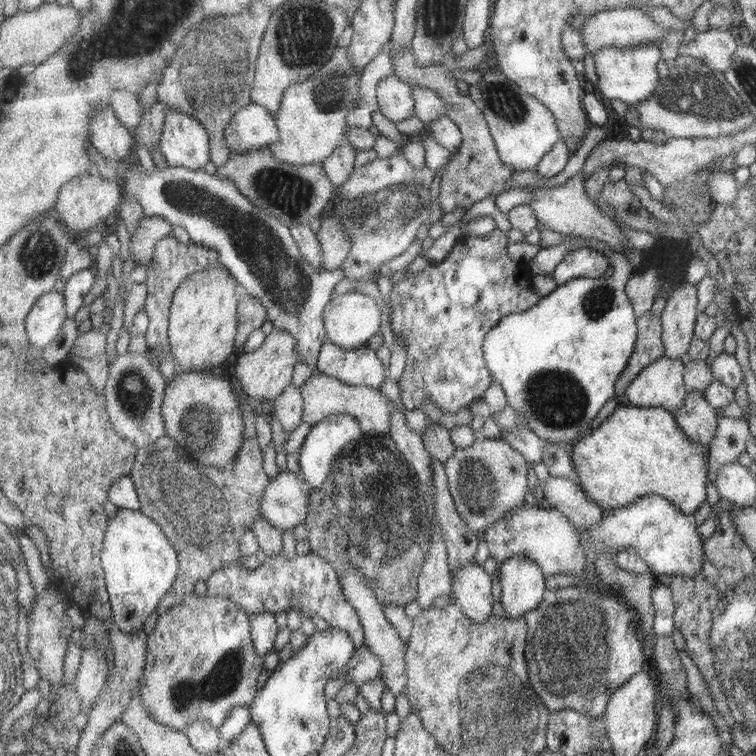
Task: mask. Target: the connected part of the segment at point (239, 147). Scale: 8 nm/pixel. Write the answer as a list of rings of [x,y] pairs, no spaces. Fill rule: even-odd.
[[[252,102],[235,113],[232,124],[225,130],[225,139],[227,139],[228,145],[233,152],[241,154],[273,145],[281,140],[280,127],[277,126],[276,115],[265,106]]]

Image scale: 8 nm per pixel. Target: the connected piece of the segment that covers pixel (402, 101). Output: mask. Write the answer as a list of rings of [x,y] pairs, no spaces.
[[[399,75],[383,79],[378,86],[377,100],[380,110],[387,118],[399,122],[415,116],[413,85],[407,84]]]

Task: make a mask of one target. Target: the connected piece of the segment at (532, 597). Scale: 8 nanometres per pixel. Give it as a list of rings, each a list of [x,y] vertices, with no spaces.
[[[515,555],[497,567],[496,575],[500,578],[500,600],[507,617],[524,617],[544,600],[546,576],[533,559]]]

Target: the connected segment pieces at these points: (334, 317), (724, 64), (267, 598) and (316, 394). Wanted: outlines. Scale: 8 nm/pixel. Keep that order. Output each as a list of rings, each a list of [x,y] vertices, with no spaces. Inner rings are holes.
[[[335,294],[327,305],[324,323],[328,341],[342,347],[363,347],[379,334],[383,311],[370,295]]]
[[[711,29],[691,43],[683,43],[681,54],[701,59],[705,65],[725,72],[732,63],[741,39],[734,29]]]
[[[281,551],[277,555],[267,556],[264,563],[249,570],[240,560],[217,569],[206,583],[207,594],[221,595],[236,602],[249,615],[272,612],[279,613],[296,608],[303,616],[320,615],[329,626],[344,630],[351,635],[358,649],[365,648],[364,626],[359,622],[357,611],[347,600],[339,578],[339,570],[324,556],[308,552],[303,556],[295,555],[287,559]]]
[[[318,372],[301,387],[304,395],[304,423],[317,425],[335,414],[349,414],[359,420],[365,434],[389,435],[392,422],[393,402],[383,390],[369,387],[353,387],[341,380]]]

